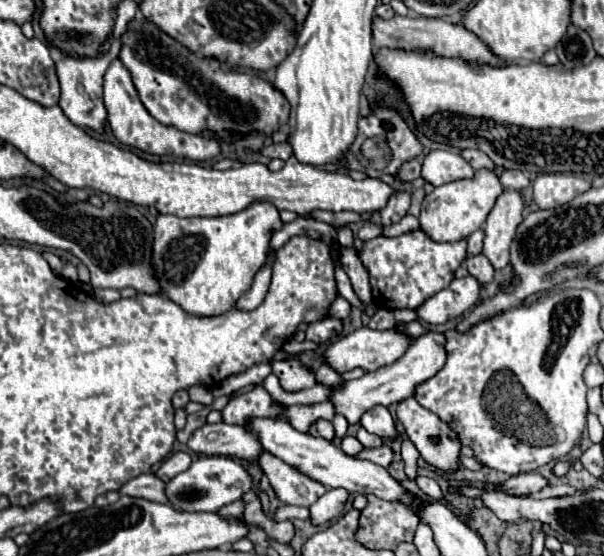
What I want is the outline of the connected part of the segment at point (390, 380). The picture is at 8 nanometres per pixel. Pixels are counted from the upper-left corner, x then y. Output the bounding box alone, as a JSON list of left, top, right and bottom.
[331,330,447,424]

